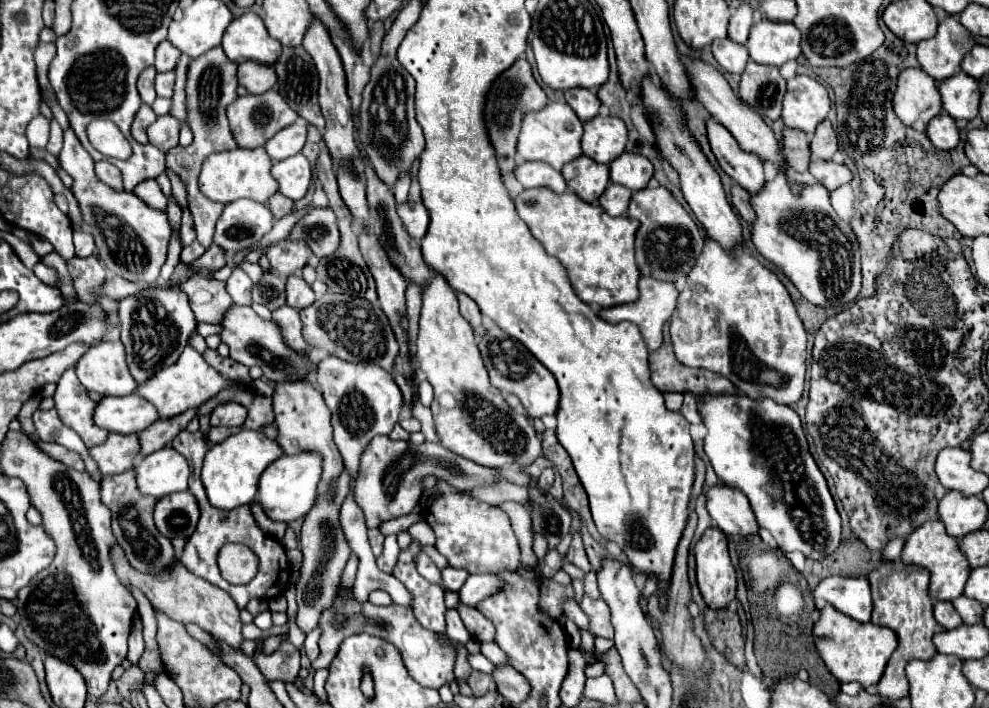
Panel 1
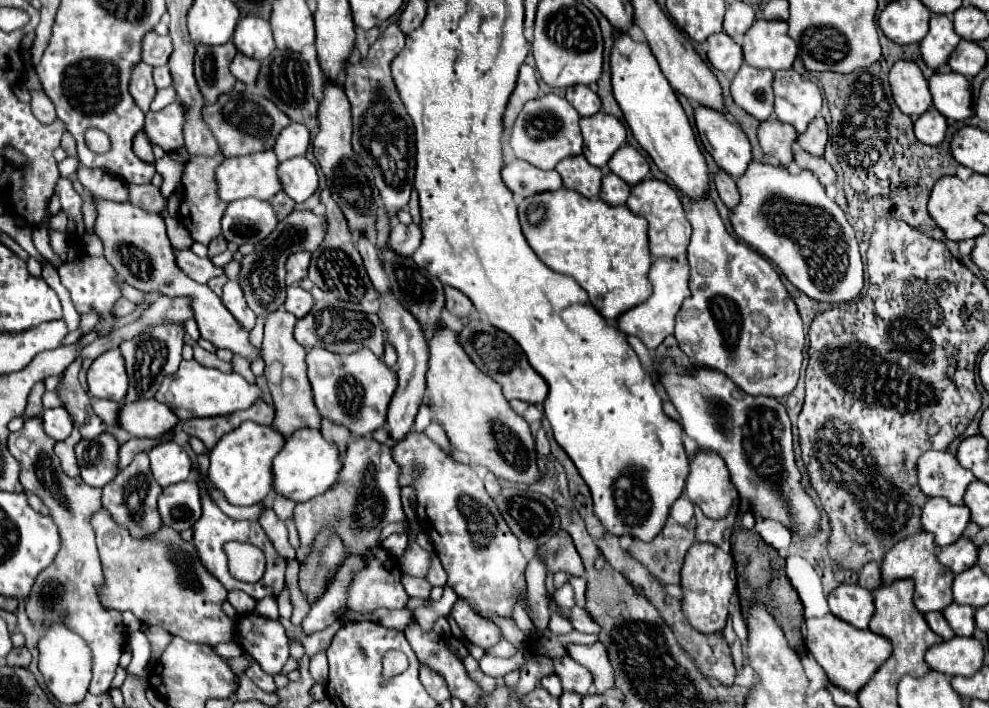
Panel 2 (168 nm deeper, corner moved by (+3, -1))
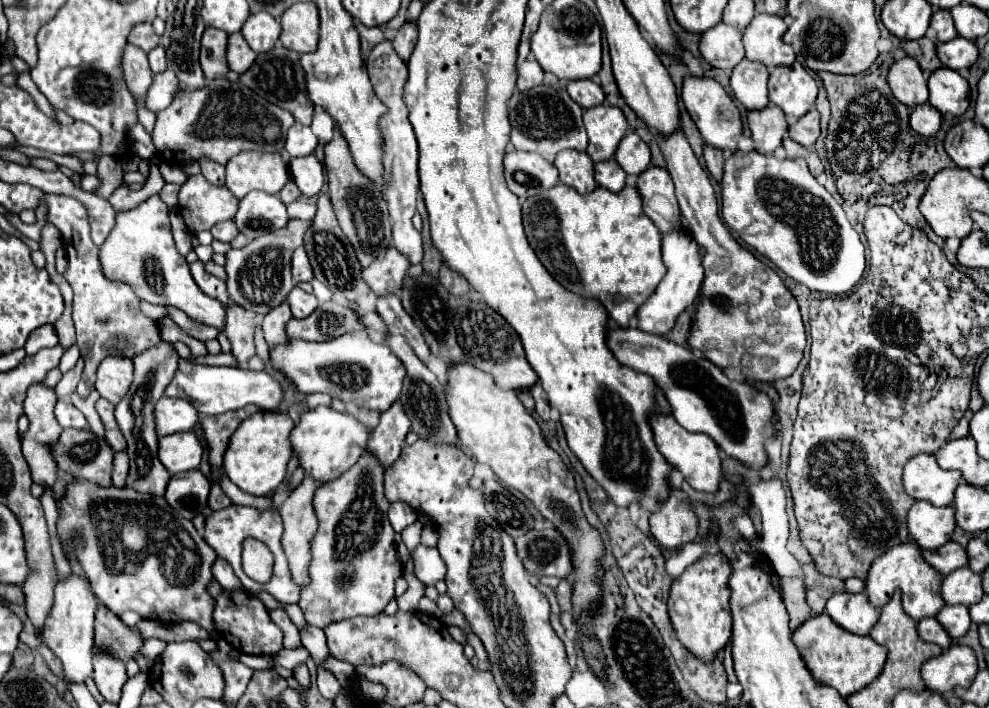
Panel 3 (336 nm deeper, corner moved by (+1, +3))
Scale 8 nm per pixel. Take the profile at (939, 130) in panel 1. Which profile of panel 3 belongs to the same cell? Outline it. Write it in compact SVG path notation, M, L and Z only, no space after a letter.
M925 102L925 104L919 104L913 108L909 122L917 134L929 138L929 136L935 136L937 130L941 128L941 114L937 108L933 108L929 102Z

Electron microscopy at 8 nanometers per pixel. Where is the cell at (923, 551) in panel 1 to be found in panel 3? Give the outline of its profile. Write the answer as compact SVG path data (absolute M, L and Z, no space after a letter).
M905 542L899 544L897 548L891 548L887 552L883 552L883 556L877 556L867 572L865 578L865 594L871 600L871 604L875 604L875 608L883 608L895 590L901 592L901 604L903 610L913 618L913 620L923 620L929 616L935 616L943 606L943 598L941 598L941 574L931 568L923 556L921 550L917 548L915 542Z

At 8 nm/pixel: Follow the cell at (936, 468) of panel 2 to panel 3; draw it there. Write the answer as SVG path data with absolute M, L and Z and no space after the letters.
M933 454L913 456L903 470L903 490L907 492L907 496L911 496L913 500L927 500L929 504L935 506L949 506L953 502L953 492L959 482L961 482L961 474L939 468Z

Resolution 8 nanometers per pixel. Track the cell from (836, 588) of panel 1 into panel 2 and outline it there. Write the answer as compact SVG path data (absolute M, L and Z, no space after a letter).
M839 584L829 594L829 610L855 628L867 628L873 616L873 596L859 584Z

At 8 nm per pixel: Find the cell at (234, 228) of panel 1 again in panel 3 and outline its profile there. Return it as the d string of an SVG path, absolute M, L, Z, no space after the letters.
M253 190L239 202L235 222L239 232L253 240L269 234L271 230L283 228L289 222L289 214L285 210L285 204L277 196Z

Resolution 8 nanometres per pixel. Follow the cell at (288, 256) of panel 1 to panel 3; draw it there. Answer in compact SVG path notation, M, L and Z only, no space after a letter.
M297 248L293 254L293 280L297 282L311 282L313 280L313 270L309 264L309 258L303 248Z

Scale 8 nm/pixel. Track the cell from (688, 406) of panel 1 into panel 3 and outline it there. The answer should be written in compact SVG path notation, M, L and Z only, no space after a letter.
M557 184L557 186L553 186L551 190L541 192L539 196L527 198L527 200L523 202L523 226L525 226L525 236L527 236L529 244L531 244L531 248L535 250L537 258L539 258L541 264L545 266L545 270L547 270L563 288L567 288L567 290L571 290L571 292L575 292L575 294L579 294L579 296L583 296L583 298L595 298L595 300L599 300L599 302L605 306L605 310L609 312L609 318L611 318L617 326L621 326L621 328L627 328L627 326L629 326L629 318L637 314L639 306L655 292L657 284L661 282L661 278L663 278L665 272L667 272L667 270L665 270L665 264L663 264L663 260L661 260L661 232L657 230L657 226L653 224L653 220L643 214L639 190L633 188L633 186L625 186L623 192L607 192L607 188L595 188L591 194L581 196L575 188L565 186L565 184Z

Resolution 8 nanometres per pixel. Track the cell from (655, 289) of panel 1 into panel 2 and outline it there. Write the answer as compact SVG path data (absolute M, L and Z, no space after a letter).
M655 260L651 270L649 270L649 282L653 286L653 294L633 306L631 310L623 312L621 318L617 318L617 326L621 332L637 336L649 350L655 350L667 336L673 334L673 324L675 324L675 314L681 308L681 302L689 296L687 288L687 276L689 276L689 266L687 262L677 262L677 260Z

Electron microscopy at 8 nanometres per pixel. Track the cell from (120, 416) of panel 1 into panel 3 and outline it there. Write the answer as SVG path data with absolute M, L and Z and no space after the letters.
M163 396L155 406L157 434L167 436L175 432L193 430L199 420L199 412L187 398L167 398Z

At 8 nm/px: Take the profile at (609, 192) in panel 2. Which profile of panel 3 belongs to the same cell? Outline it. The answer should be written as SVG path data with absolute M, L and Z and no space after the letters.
M605 160L595 164L595 180L599 186L611 190L611 192L619 192L625 186L625 172L623 168L619 168L619 164L615 164L615 160Z

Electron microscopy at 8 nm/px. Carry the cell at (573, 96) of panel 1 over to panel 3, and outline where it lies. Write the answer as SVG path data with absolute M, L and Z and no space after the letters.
M573 80L567 84L567 92L581 108L599 106L605 100L603 88L593 80Z

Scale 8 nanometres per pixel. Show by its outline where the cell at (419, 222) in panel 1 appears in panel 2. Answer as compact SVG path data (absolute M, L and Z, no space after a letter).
M397 222L391 228L389 248L393 248L397 254L401 254L401 256L413 256L413 252L419 246L419 242L421 242L421 228L415 222L411 222L411 224Z

